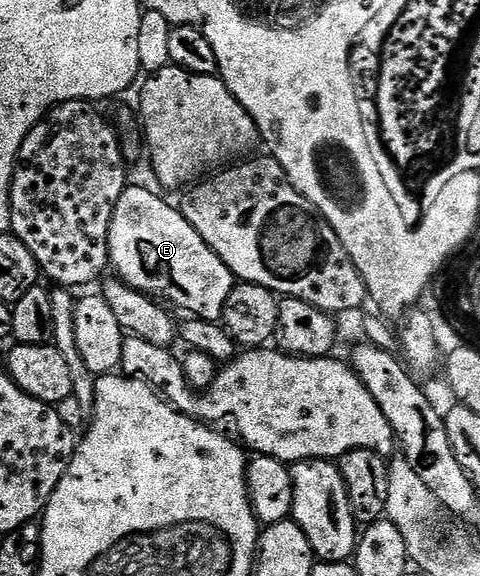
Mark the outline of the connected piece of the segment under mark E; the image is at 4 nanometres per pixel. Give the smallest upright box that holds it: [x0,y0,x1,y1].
[109,184,235,322]

